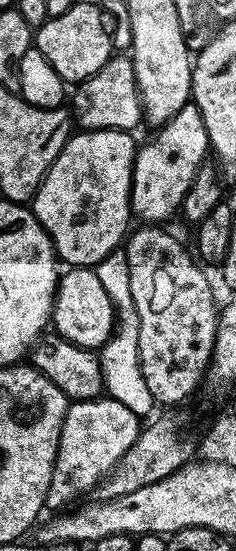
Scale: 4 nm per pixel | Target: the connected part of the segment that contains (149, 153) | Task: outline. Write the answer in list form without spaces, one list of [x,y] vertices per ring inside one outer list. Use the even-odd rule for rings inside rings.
[[[192,103],[166,121],[158,133],[161,133],[158,137],[151,138],[146,145],[138,148],[137,158],[133,161],[129,208],[132,216],[136,220],[138,217],[137,221],[141,223],[165,223],[172,213],[180,210],[181,200],[187,195],[201,166],[206,164],[210,152],[203,115]]]

